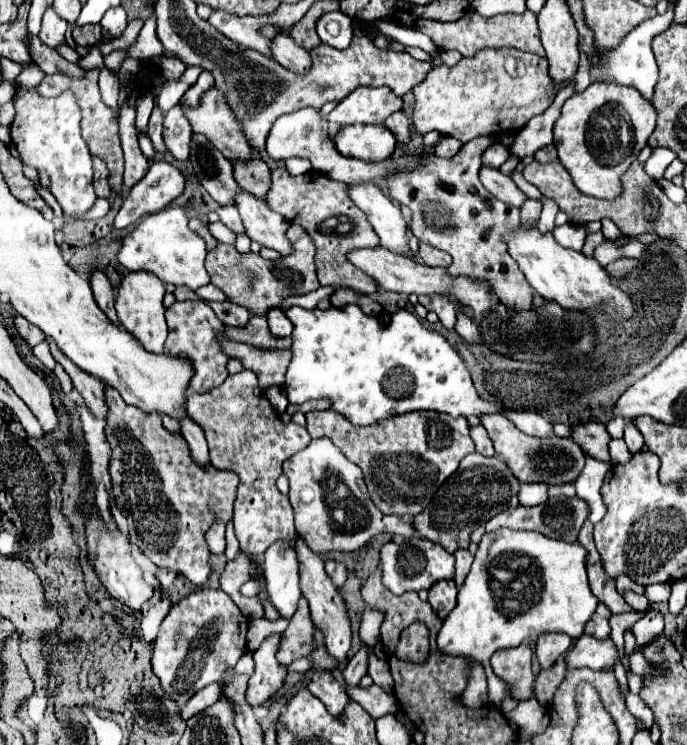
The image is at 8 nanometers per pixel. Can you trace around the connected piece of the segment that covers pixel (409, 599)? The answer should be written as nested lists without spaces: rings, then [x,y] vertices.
[[[379,568],[371,572],[371,576],[367,578],[367,582],[365,582],[363,588],[361,588],[361,594],[363,594],[363,600],[365,600],[373,610],[383,612],[385,618],[383,618],[383,622],[381,622],[381,642],[383,642],[389,650],[395,648],[395,642],[399,640],[399,634],[401,634],[411,622],[415,622],[415,620],[421,620],[421,622],[427,624],[427,628],[431,630],[431,640],[435,640],[441,624],[443,624],[443,620],[437,618],[437,614],[433,612],[431,604],[429,604],[429,602],[423,602],[423,600],[417,596],[417,592],[407,592],[407,594],[401,594],[401,596],[391,594],[391,592],[383,586],[383,582],[381,582],[381,570],[379,570]]]

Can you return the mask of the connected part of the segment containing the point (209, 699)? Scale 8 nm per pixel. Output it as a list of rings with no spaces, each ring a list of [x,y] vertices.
[[[213,682],[213,684],[209,684],[209,686],[205,686],[203,690],[199,690],[199,692],[185,704],[185,708],[181,710],[181,716],[187,720],[187,718],[195,716],[197,712],[209,708],[211,704],[215,704],[215,702],[221,698],[223,688],[225,688],[223,682]]]

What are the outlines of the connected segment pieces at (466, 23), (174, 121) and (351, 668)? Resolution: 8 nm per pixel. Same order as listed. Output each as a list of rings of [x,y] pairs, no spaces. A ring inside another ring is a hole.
[[[469,8],[463,14],[463,18],[457,22],[437,22],[431,18],[415,18],[411,28],[427,34],[439,50],[459,50],[467,58],[473,58],[483,48],[503,48],[503,46],[513,46],[517,50],[529,50],[531,54],[545,56],[541,40],[539,40],[537,16],[531,10],[525,10],[523,14],[501,14],[493,18],[483,18],[473,8]]]
[[[173,106],[165,114],[163,122],[163,138],[167,150],[175,156],[175,160],[187,160],[191,154],[191,138],[193,138],[193,128],[189,120],[183,116],[181,106]]]
[[[363,646],[347,664],[345,668],[345,680],[347,684],[359,684],[359,680],[367,674],[369,668],[369,656],[371,656],[371,646]]]

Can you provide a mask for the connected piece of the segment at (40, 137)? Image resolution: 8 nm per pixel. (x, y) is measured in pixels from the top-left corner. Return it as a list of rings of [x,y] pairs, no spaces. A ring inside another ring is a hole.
[[[35,64],[23,66],[19,76],[15,78],[17,94],[15,102],[15,118],[9,126],[11,140],[17,146],[17,152],[27,166],[43,166],[49,176],[49,192],[55,196],[59,206],[67,216],[83,216],[89,212],[97,200],[93,188],[93,160],[87,148],[87,142],[79,134],[79,106],[75,104],[71,94],[63,94],[63,98],[43,98],[35,92],[43,78],[43,70]]]

